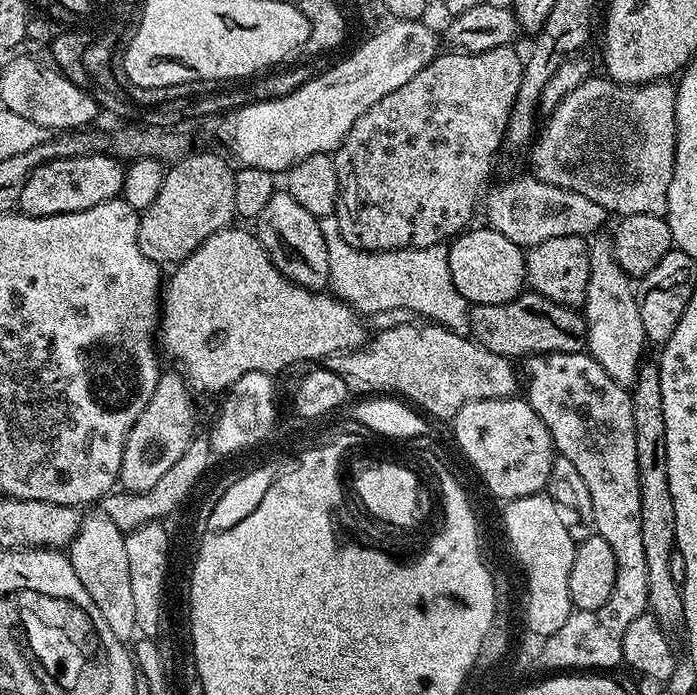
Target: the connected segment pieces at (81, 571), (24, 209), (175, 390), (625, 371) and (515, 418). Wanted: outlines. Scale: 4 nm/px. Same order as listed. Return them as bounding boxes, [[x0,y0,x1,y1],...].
[[66,515,137,642],[19,154,125,216],[119,371,196,492],[582,239,646,386],[450,398,558,501]]

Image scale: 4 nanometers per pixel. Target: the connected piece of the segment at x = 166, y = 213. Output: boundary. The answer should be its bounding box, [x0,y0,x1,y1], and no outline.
[138,152,236,266]

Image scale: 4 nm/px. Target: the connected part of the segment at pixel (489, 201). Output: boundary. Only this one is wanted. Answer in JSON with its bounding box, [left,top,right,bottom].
[482,174,610,250]

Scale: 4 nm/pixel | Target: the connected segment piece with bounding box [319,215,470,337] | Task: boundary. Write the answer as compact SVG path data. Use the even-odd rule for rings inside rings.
M335 215L319 217L319 221L326 242L331 295L351 304L360 314L406 310L425 321L449 328L462 337L469 335L470 305L465 296L458 294L454 278L450 278L448 248L444 244L367 252L350 246L350 242L342 238Z

